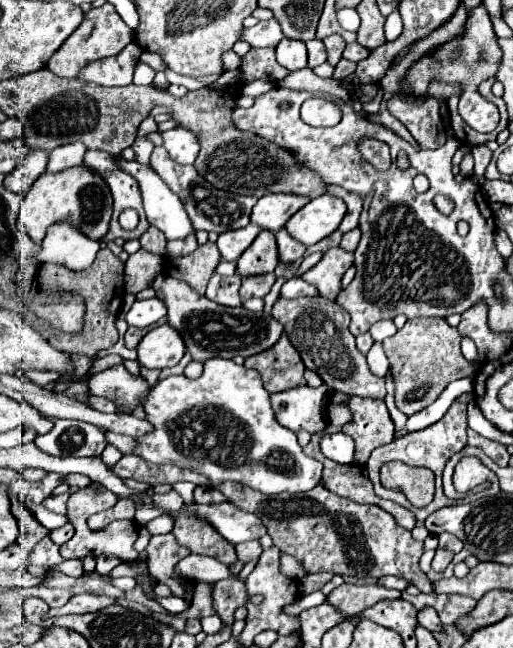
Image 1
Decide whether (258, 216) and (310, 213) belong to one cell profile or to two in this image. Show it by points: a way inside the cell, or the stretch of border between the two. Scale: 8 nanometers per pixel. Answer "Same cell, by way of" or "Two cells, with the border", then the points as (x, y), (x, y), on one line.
Two cells, with the border (284, 229), (287, 220), (289, 220), (291, 216), (294, 216), (305, 204), (308, 204), (310, 202), (310, 199)

